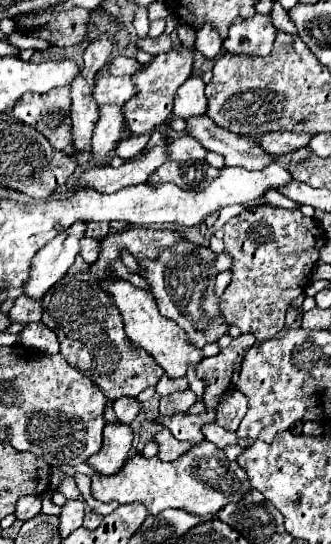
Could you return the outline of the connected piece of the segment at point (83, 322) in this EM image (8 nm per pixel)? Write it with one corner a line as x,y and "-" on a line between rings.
128,228
122,232
110,232
100,240
98,260
90,264
88,270
82,270
78,274
64,274
64,278
60,278
60,282
56,282
40,300
44,310
42,322
50,330
54,330
60,342
60,354
70,366
88,376
108,400
116,400
122,396
136,398
148,386
156,386
164,370
146,350
140,350
134,342
128,342
128,336
122,328
120,310
116,308
112,294
102,288
102,282
118,280
110,266
122,262
124,250
130,252
136,260
158,260
162,250
174,248
180,242
186,242
186,236
172,230

